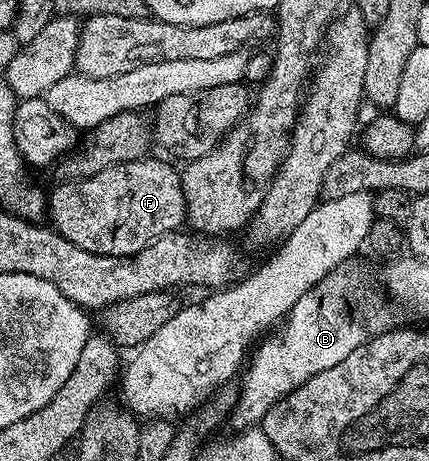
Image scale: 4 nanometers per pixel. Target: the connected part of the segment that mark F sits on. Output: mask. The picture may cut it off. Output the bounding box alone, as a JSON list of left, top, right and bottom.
[47,156,187,258]

